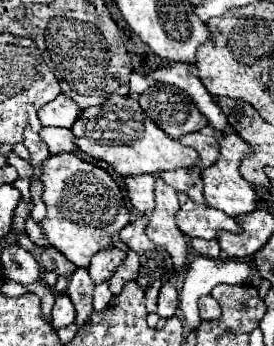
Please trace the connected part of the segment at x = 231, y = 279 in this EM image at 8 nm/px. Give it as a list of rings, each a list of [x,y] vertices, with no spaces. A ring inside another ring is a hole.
[[[198,256],[188,266],[182,292],[180,292],[180,310],[184,324],[190,330],[200,326],[198,300],[212,292],[218,284],[246,284],[250,278],[250,264],[246,260],[212,260]]]

